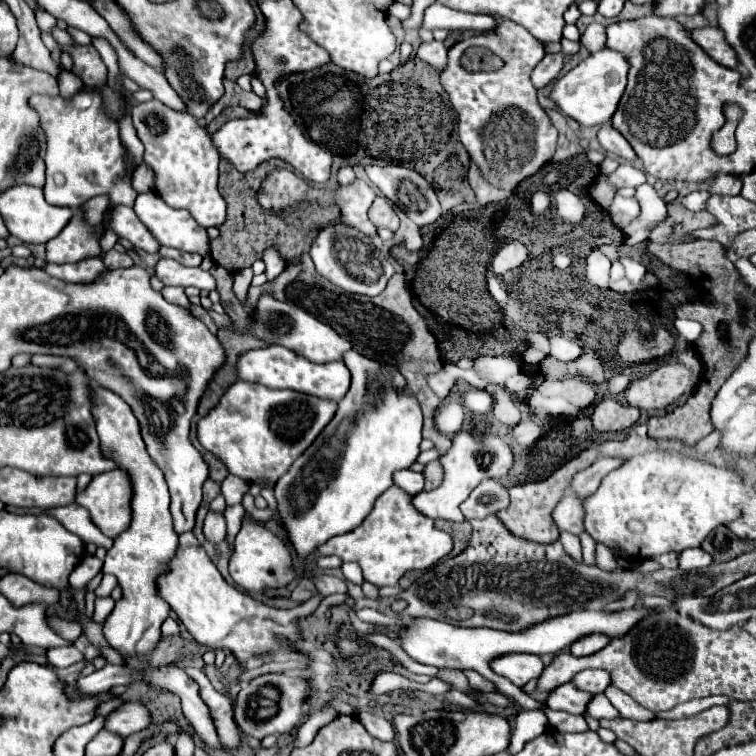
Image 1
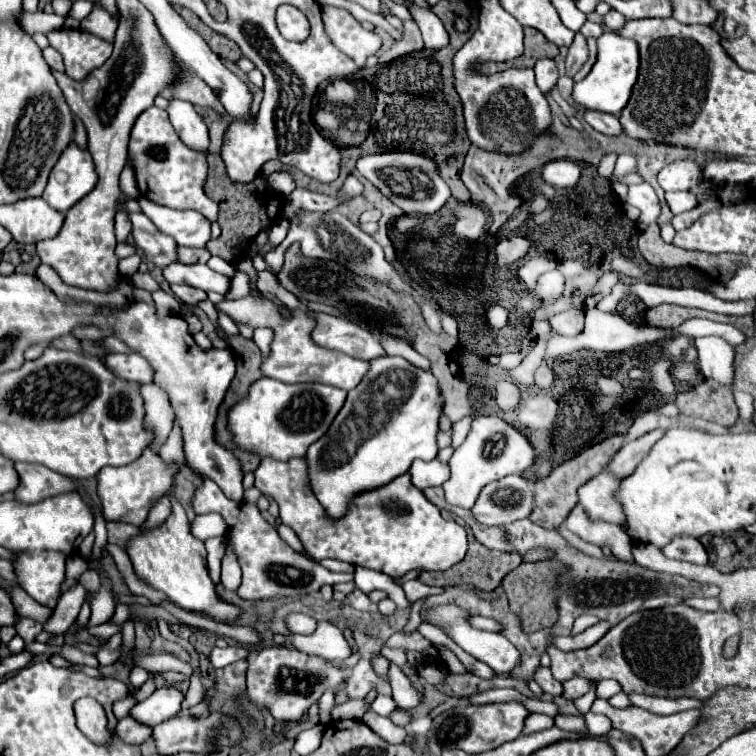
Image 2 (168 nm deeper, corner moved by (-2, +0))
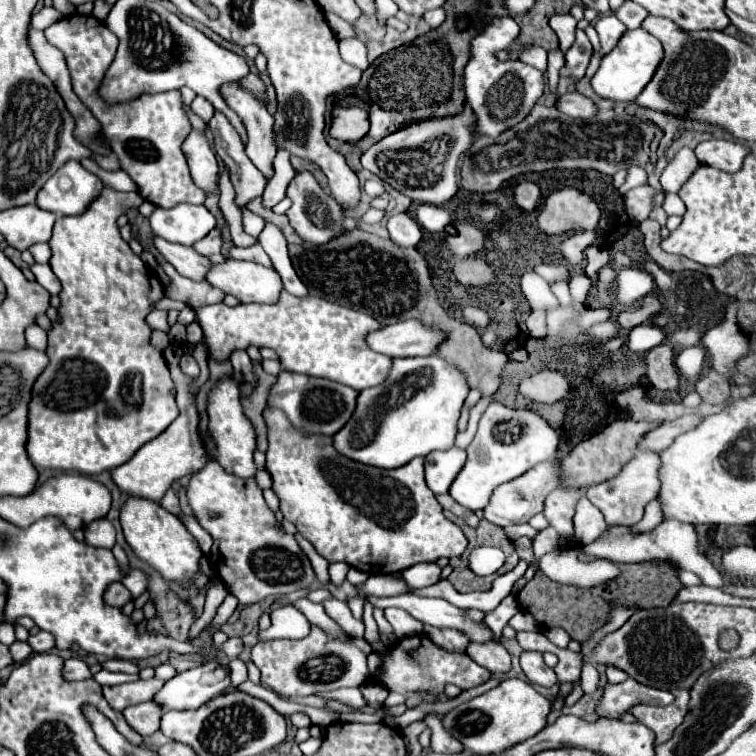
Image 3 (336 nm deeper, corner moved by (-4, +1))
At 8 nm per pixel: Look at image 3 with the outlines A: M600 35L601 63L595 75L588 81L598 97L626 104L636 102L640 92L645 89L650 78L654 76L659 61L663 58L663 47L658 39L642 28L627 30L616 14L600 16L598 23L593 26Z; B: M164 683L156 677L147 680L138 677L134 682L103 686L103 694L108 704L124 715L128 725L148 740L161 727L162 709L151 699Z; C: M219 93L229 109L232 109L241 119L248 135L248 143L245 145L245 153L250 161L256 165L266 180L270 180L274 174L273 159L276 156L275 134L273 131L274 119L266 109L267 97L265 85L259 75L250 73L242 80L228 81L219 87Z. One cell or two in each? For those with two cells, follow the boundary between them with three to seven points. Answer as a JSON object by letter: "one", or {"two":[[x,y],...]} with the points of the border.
{"A":{"two":[[626,29],[613,47],[602,56]]},"B":{"two":[[150,701],[145,700],[131,704],[120,711]]},"C":{"two":[[239,80],[238,82],[243,87],[251,90],[265,103]]}}

